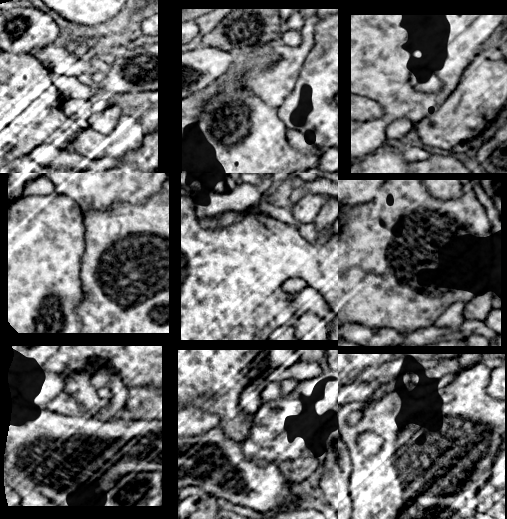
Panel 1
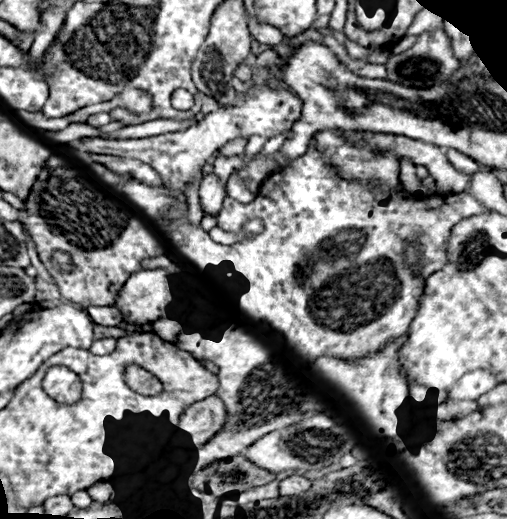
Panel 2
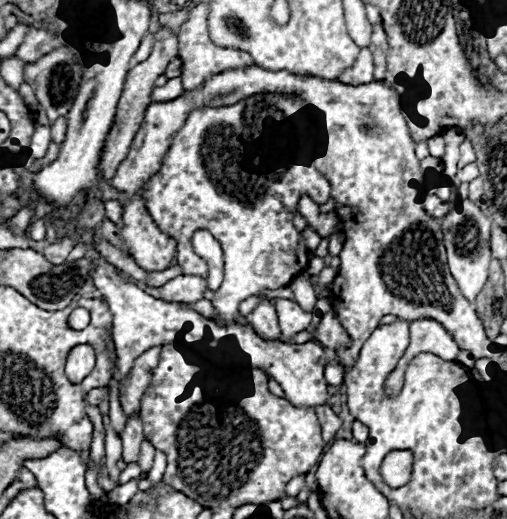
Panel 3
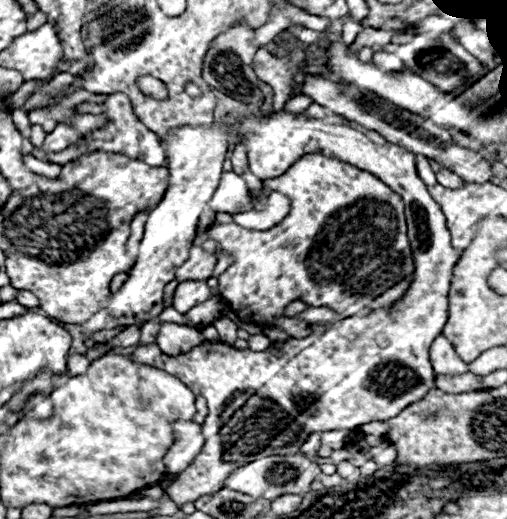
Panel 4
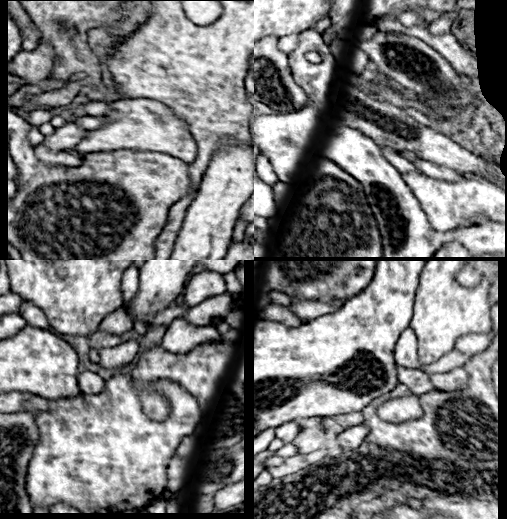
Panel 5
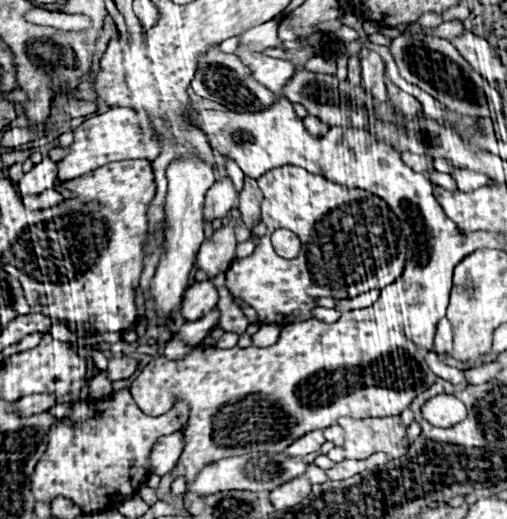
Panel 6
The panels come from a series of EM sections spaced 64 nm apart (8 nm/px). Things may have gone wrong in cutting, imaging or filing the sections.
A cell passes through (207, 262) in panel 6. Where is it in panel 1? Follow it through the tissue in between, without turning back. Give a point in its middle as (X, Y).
(327, 214)

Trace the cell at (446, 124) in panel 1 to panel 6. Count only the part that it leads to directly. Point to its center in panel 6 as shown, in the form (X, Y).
(51, 367)

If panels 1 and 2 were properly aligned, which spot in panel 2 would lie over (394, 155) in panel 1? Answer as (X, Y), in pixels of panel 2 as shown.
(116, 319)

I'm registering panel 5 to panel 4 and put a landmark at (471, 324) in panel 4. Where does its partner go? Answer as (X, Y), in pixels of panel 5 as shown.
(433, 322)

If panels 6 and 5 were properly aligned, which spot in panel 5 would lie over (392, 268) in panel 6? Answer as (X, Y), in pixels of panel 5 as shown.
(361, 266)

